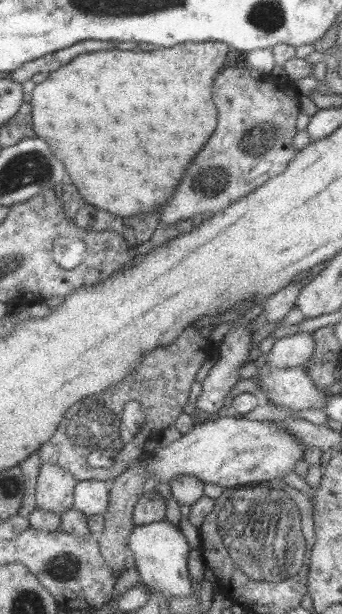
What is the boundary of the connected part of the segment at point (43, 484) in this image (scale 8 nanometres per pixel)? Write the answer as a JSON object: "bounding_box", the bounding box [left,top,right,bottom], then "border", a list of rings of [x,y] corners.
{"bounding_box":[35,464,77,515],"border":[[[43,464],[35,488],[37,507],[59,515],[72,508],[77,481],[69,470],[56,464]]]}

